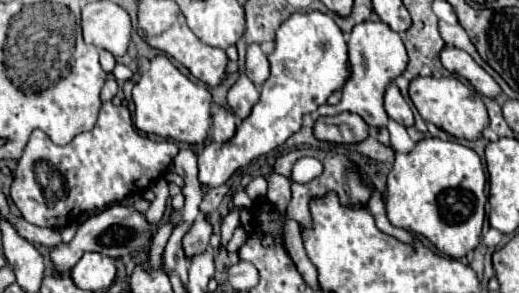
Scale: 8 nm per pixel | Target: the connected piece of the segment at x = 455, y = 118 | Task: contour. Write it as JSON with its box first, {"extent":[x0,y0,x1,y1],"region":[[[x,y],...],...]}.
{"extent":[409,77,489,141],"region":[[[417,77],[409,87],[409,97],[427,123],[441,127],[457,139],[475,141],[489,125],[489,115],[481,97],[455,77]]]}

